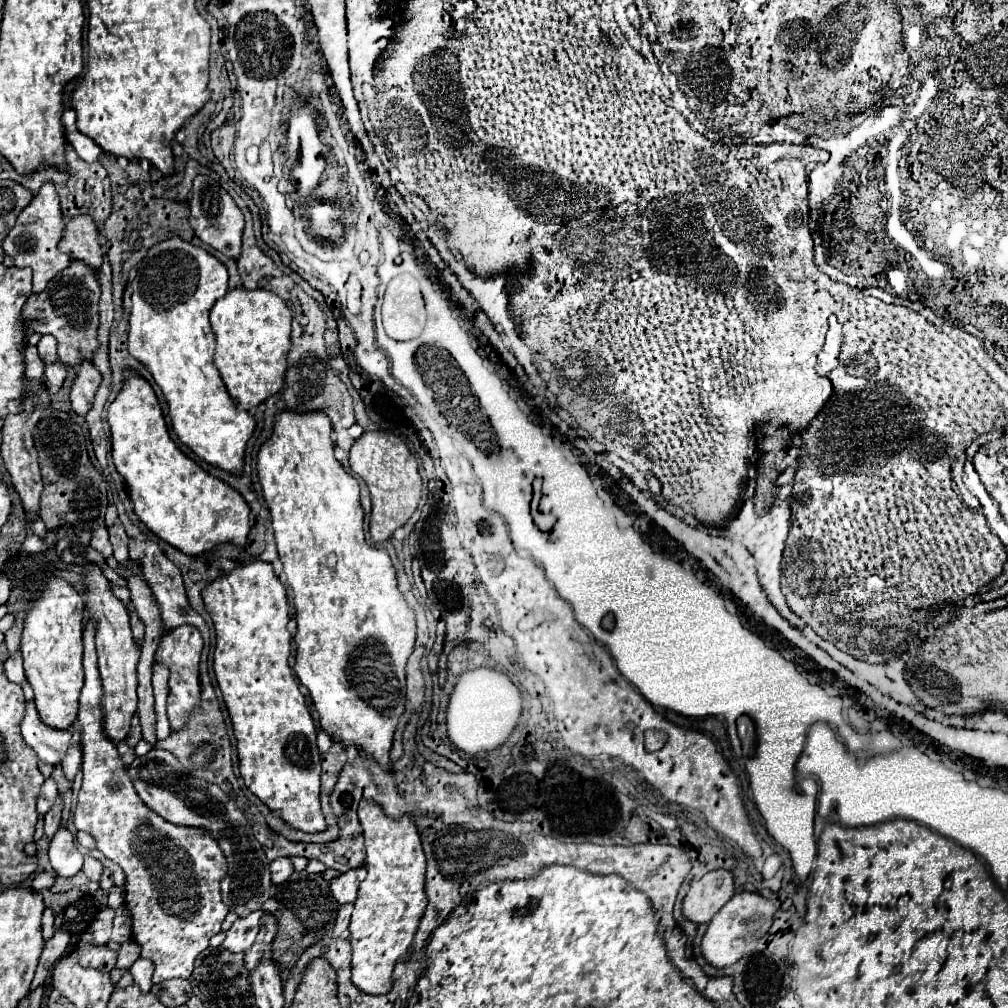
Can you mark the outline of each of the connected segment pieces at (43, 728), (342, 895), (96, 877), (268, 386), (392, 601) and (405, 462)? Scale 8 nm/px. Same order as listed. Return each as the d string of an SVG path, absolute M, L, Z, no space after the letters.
M34 701L26 703L26 711L20 723L24 741L38 753L42 761L48 765L56 765L62 761L66 749L70 747L72 733L70 731L56 731L48 725L44 725L38 717L38 711L34 707Z
M358 867L358 869L352 869L348 873L342 873L340 877L332 879L330 887L332 887L332 895L334 899L340 903L340 905L346 905L346 903L354 903L356 899L356 891L360 887L360 883L366 879L366 869L364 867Z
M84 857L84 867L82 867L82 871L84 871L84 875L88 877L88 879L92 879L92 881L100 881L100 875L102 875L102 863L98 861L98 859L94 859L94 857Z
M264 289L228 291L214 303L210 323L216 333L216 367L238 409L250 411L284 387L286 357L292 345L292 311L276 293Z
M284 411L276 417L274 435L258 453L258 479L272 515L274 539L294 593L298 631L294 671L310 691L320 713L320 729L344 747L356 747L392 771L390 749L398 719L406 709L406 661L414 651L416 615L398 589L396 569L386 549L374 549L364 539L364 511L358 481L334 457L332 423L324 413Z
M366 431L354 441L350 449L350 467L358 477L362 477L372 495L372 515L370 515L370 537L374 543L382 543L392 537L392 533L402 527L412 513L418 509L422 497L422 479L418 473L418 461L410 453L408 445L394 433L386 431Z

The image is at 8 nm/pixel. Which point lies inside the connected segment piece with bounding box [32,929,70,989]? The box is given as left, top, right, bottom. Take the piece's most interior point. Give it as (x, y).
(54, 949)

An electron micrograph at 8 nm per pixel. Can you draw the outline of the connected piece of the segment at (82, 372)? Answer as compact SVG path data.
M82 363L76 369L76 373L78 373L78 377L72 385L70 401L72 401L72 409L84 417L92 409L92 401L94 401L98 387L100 387L102 375L98 373L98 369L92 363Z

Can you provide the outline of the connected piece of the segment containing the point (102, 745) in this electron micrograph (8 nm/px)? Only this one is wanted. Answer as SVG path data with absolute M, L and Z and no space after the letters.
M88 621L84 627L84 673L86 683L80 695L80 715L82 723L82 789L78 793L78 805L74 811L74 825L78 831L88 831L96 839L98 851L102 851L108 859L118 863L126 875L126 907L132 913L132 939L142 947L142 957L152 959L156 965L154 983L162 983L166 979L188 979L194 969L194 959L208 947L212 935L220 931L220 925L228 913L228 907L220 897L220 881L226 875L226 859L218 847L218 843L194 829L194 827L178 827L156 815L146 803L142 803L132 787L132 779L128 779L126 767L114 747L112 741L106 739L102 731L102 681L98 675L96 647L94 647L94 631L96 623Z

